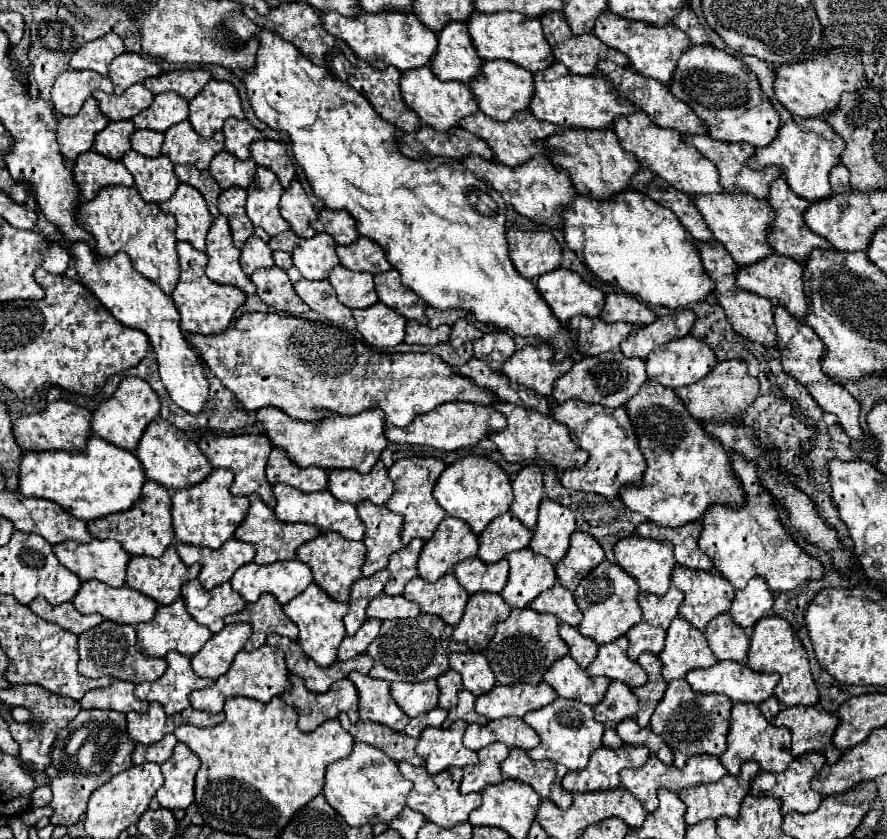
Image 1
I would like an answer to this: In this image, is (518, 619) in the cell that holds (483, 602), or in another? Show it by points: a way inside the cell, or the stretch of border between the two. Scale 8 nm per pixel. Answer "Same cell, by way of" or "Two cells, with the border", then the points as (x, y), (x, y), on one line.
Two cells, with the border (484, 653), (495, 635), (497, 624), (506, 620), (512, 609)

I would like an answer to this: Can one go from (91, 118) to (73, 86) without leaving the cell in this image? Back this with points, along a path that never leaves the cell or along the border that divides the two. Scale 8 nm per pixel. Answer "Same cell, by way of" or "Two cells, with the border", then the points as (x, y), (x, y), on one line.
Two cells, with the border (61, 116), (77, 115), (79, 113), (79, 110), (81, 110), (81, 108), (83, 107), (85, 100), (87, 100), (87, 98), (92, 97)

